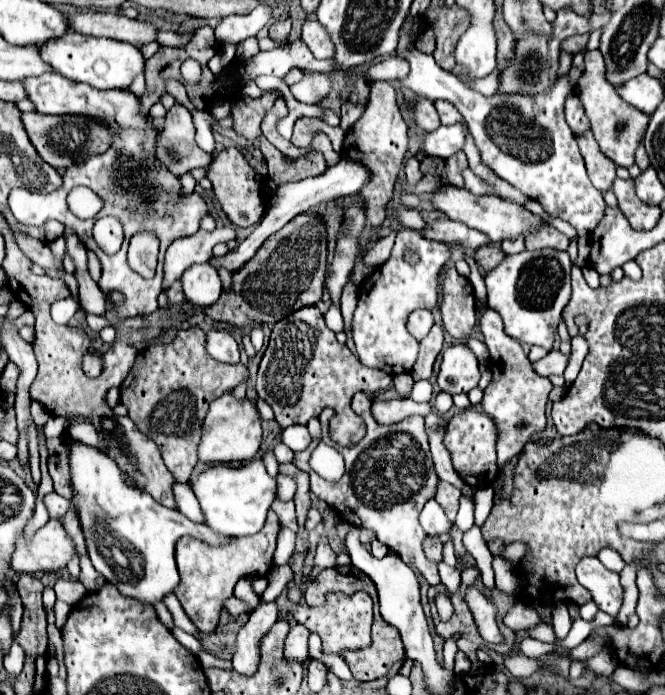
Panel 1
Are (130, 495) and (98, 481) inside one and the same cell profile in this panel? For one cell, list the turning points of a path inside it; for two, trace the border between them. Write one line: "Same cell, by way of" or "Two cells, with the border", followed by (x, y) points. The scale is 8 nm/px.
Same cell, by way of (114, 487)

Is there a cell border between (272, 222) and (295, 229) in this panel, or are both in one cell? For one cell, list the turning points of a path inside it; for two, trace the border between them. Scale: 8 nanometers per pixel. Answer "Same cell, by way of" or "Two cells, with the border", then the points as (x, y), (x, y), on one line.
Two cells, with the border (232, 273), (237, 272), (248, 260), (251, 260), (252, 256), (258, 251), (258, 248), (270, 236), (273, 236), (286, 226), (292, 218), (308, 211)

